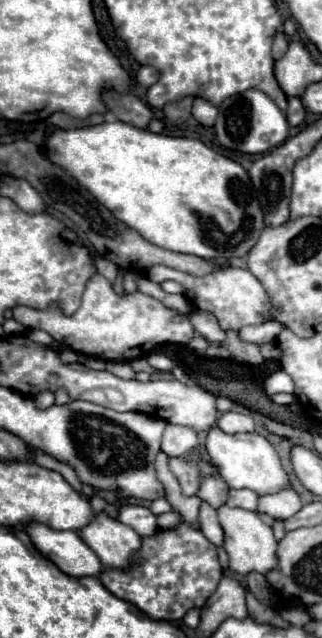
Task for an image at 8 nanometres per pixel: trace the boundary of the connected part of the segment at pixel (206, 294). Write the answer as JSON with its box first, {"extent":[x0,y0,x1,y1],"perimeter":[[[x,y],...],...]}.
{"extent":[147,266,277,330],"perimeter":[[[153,266],[147,270],[147,278],[151,278],[157,284],[161,284],[165,280],[179,282],[185,288],[185,296],[197,308],[215,314],[215,318],[219,320],[219,326],[223,330],[239,330],[245,326],[263,324],[263,322],[271,320],[271,316],[275,316],[275,312],[277,312],[277,308],[271,308],[271,300],[265,292],[263,284],[249,270],[229,266],[225,270],[217,270],[217,272],[211,272],[203,278],[197,278],[197,276],[179,272],[179,270],[169,268],[169,266]]]}

